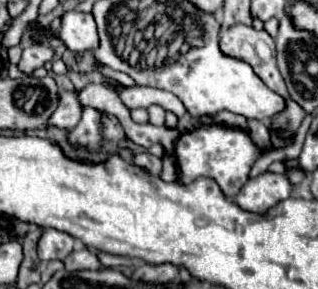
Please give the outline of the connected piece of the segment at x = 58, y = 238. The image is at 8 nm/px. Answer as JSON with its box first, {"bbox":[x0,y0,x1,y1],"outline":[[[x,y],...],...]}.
{"bbox":[38,229,74,261],"outline":[[[44,229],[38,241],[38,257],[40,261],[52,259],[66,259],[74,249],[74,237],[56,229]]]}

